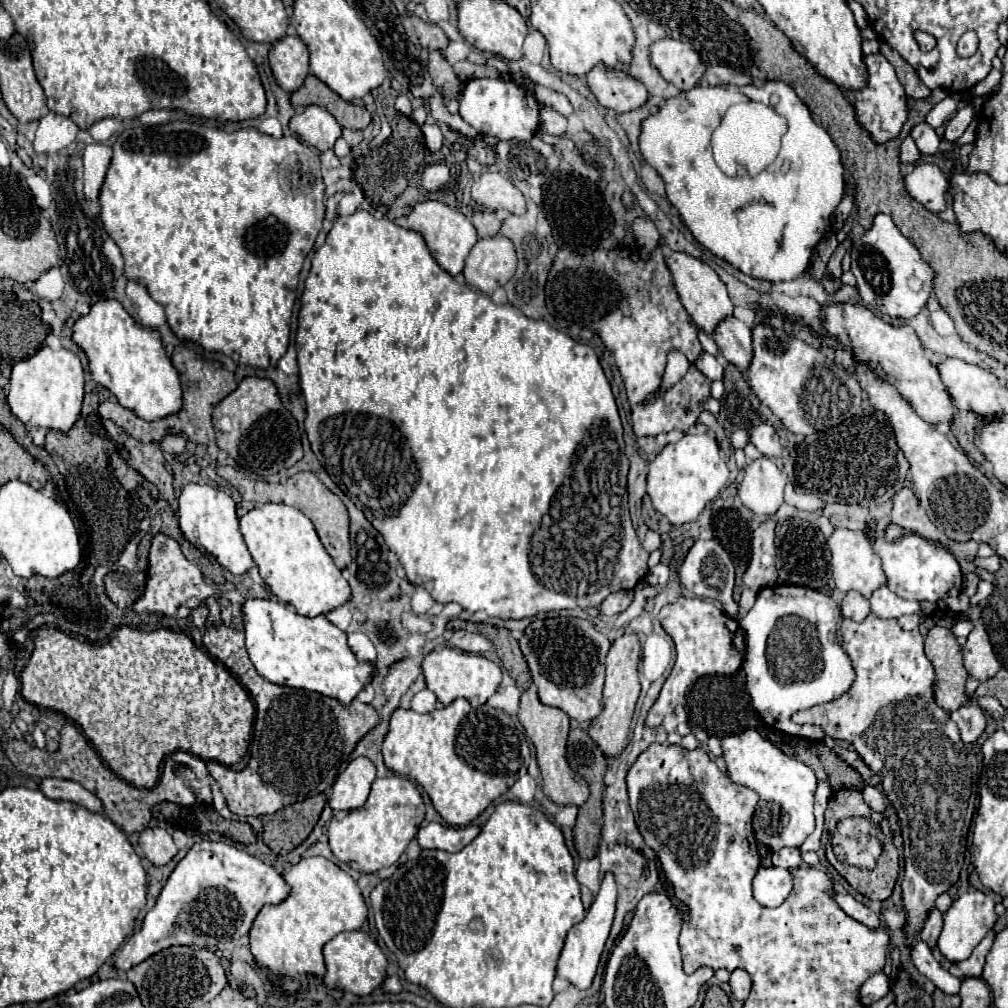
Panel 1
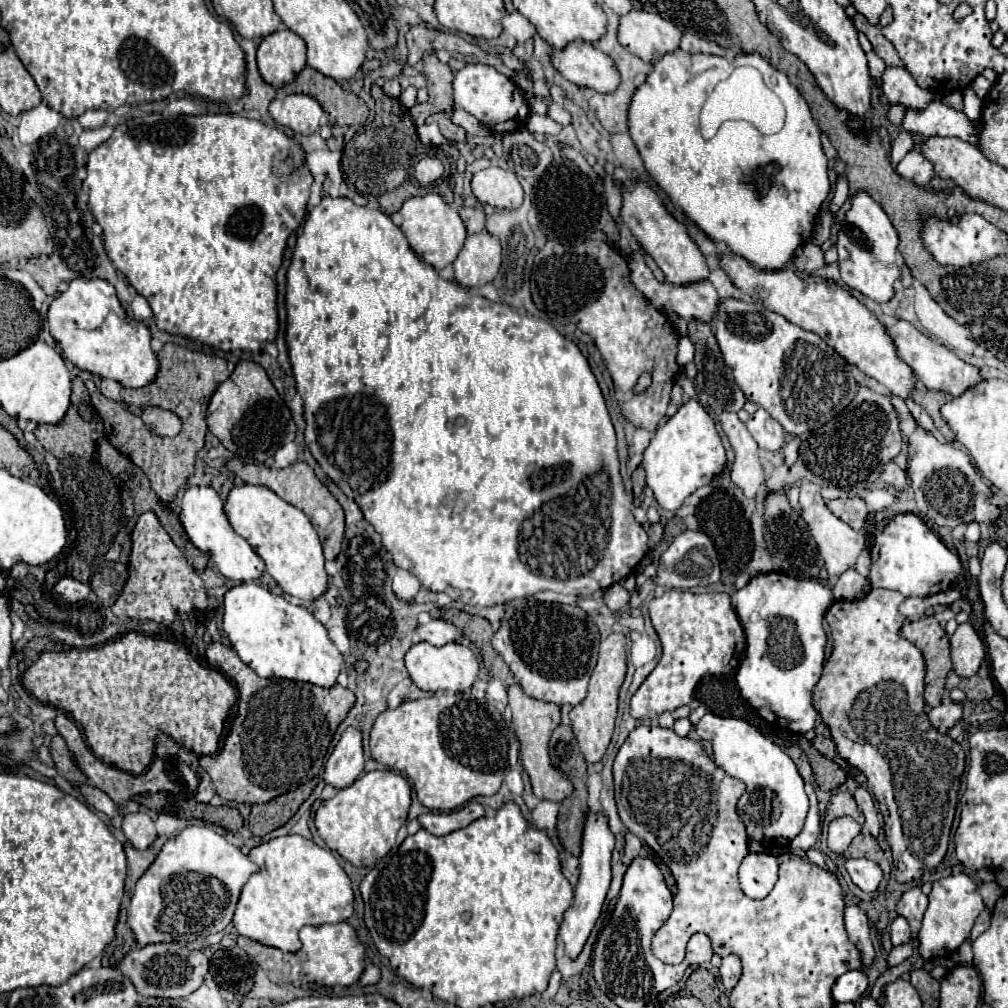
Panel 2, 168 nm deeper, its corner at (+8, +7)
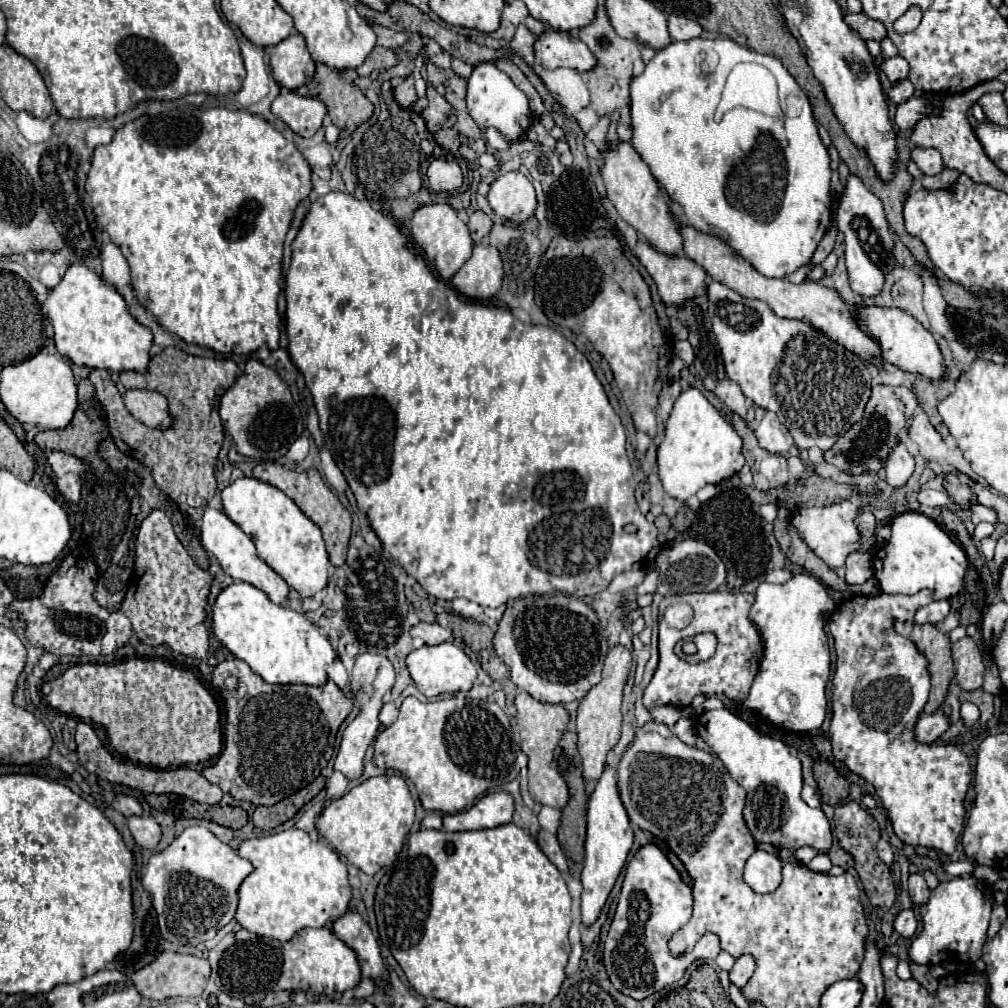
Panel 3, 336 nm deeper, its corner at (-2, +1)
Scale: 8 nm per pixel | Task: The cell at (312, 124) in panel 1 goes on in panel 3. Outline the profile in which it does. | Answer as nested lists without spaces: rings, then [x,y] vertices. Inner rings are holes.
[[[297,93],[277,95],[271,103],[271,111],[275,117],[283,119],[299,137],[313,137],[321,127],[327,109],[315,97],[301,97]]]

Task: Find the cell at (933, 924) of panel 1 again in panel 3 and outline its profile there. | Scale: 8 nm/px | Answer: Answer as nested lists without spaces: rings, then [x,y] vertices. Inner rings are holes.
[[[911,873],[911,875],[909,875],[909,893],[911,893],[911,901],[913,901],[915,905],[927,903],[929,887],[927,887],[925,879],[923,879],[919,873]]]

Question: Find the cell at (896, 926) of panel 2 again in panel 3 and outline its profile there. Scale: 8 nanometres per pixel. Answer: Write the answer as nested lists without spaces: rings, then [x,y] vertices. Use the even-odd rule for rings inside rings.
[[[903,909],[897,913],[895,917],[895,931],[901,935],[901,937],[907,937],[911,939],[917,931],[917,919],[915,919],[915,913],[913,909]]]

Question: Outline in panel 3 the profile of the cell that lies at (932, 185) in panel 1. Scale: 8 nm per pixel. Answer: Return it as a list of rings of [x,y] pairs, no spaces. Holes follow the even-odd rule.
[[[915,147],[915,149],[911,151],[911,159],[919,165],[919,169],[921,169],[925,175],[937,175],[937,173],[941,173],[941,169],[945,167],[939,151],[933,149],[933,147],[929,147],[929,149],[925,149],[925,147]]]

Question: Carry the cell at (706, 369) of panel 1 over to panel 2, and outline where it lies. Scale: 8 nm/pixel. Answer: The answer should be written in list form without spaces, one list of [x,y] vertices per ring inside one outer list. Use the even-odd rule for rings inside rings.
[[[681,337],[679,351],[677,351],[677,363],[687,365],[687,363],[693,361],[693,357],[695,357],[695,345],[691,343],[689,337]]]

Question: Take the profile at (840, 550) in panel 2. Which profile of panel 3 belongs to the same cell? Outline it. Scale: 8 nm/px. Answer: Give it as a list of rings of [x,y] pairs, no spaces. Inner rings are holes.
[[[844,501],[844,504],[831,505],[831,507],[803,507],[793,513],[791,525],[799,531],[799,537],[807,543],[807,547],[821,557],[831,569],[843,567],[847,555],[859,549],[859,531],[855,527],[855,517],[861,511],[859,505]]]

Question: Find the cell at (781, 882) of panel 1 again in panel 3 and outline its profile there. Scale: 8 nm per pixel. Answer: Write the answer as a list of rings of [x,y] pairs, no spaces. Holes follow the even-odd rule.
[[[757,849],[745,863],[745,883],[755,893],[771,893],[781,883],[781,861],[777,855]]]

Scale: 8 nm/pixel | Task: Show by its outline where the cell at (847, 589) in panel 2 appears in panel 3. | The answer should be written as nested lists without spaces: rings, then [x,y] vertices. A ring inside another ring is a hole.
[[[853,551],[845,561],[847,583],[865,583],[873,575],[873,555],[869,551]]]

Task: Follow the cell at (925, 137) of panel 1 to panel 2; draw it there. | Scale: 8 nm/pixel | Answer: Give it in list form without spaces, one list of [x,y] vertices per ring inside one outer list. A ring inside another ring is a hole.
[[[901,67],[885,69],[881,91],[891,105],[903,105],[905,109],[913,109],[913,111],[923,111],[927,109],[929,103],[941,99],[937,91],[921,89],[907,73],[907,69],[901,69]]]

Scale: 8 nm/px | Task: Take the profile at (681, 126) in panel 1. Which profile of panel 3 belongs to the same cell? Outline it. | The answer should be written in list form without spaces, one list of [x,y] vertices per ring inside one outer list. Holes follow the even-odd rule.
[[[729,37],[673,41],[645,63],[643,75],[631,79],[631,129],[635,151],[649,165],[657,183],[665,187],[669,199],[683,209],[687,223],[699,227],[699,231],[707,231],[709,225],[711,235],[723,237],[765,277],[785,277],[809,263],[825,231],[831,227],[831,161],[817,133],[807,95],[779,59],[755,53]],[[743,61],[759,63],[775,75],[783,123],[777,119],[735,119],[735,111],[723,115],[719,123],[713,119],[729,71]]]

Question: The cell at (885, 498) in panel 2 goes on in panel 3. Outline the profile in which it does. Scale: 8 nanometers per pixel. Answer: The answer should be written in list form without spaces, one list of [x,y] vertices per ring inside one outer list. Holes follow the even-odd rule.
[[[932,489],[922,490],[918,493],[917,501],[931,507],[943,508],[952,503],[951,499],[944,491],[937,491]]]

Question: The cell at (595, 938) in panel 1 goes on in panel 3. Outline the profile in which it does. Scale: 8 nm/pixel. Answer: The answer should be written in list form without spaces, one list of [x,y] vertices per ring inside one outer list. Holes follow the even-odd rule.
[[[607,765],[601,779],[597,781],[597,787],[591,793],[589,805],[587,805],[585,863],[583,863],[583,871],[581,871],[581,883],[583,883],[581,917],[583,917],[585,925],[591,925],[599,917],[599,913],[615,885],[615,879],[619,877],[621,869],[625,867],[631,845],[633,845],[633,829],[631,829],[631,821],[629,821],[627,811],[619,797],[617,769]]]

